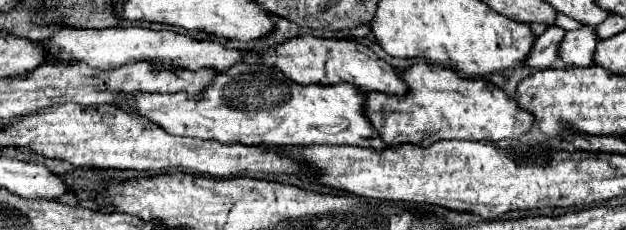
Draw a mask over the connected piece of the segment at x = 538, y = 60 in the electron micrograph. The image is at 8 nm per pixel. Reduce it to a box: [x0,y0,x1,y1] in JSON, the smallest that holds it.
[523,27,565,69]

